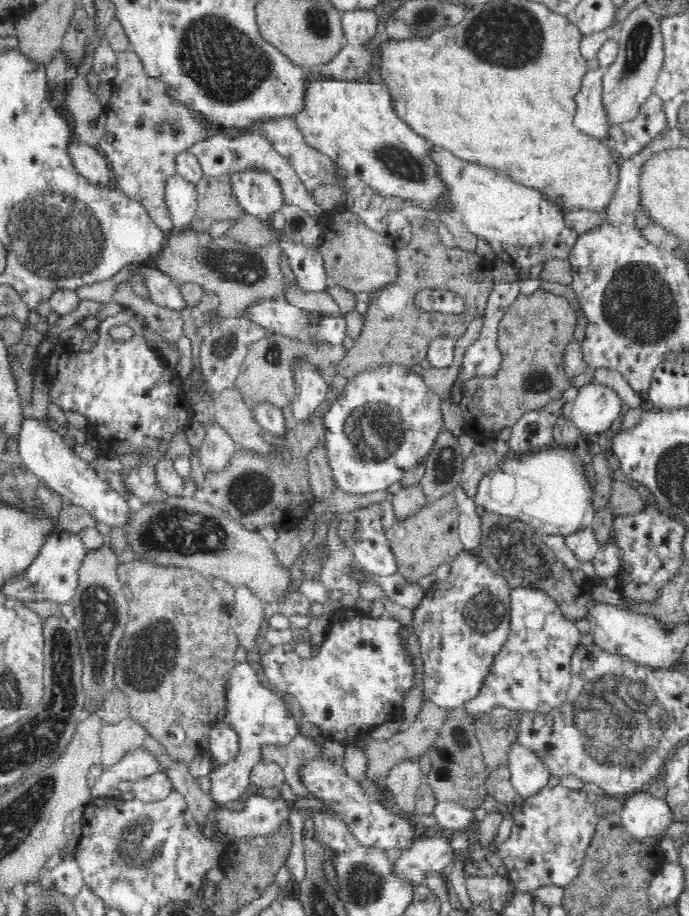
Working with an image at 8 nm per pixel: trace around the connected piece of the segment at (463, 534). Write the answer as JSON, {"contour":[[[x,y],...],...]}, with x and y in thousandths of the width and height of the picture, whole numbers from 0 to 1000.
{"contour":[[[665,531],[656,538],[660,541],[665,549],[666,562],[665,562],[665,583],[666,588],[671,590],[672,600],[676,603],[689,604],[694,600],[694,596],[698,591],[698,564],[691,560],[689,547],[676,541],[676,538]]]}

